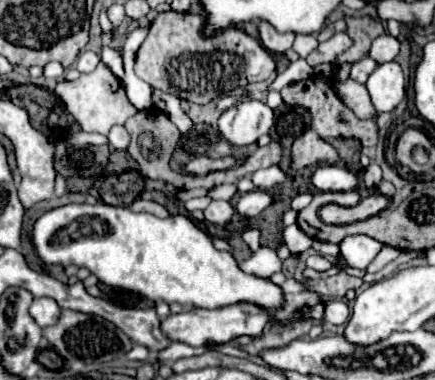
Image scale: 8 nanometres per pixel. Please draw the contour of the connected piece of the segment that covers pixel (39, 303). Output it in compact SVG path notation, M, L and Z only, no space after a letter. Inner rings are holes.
M35 298L29 308L29 314L41 328L47 328L57 322L61 308L57 306L57 302L53 298Z

